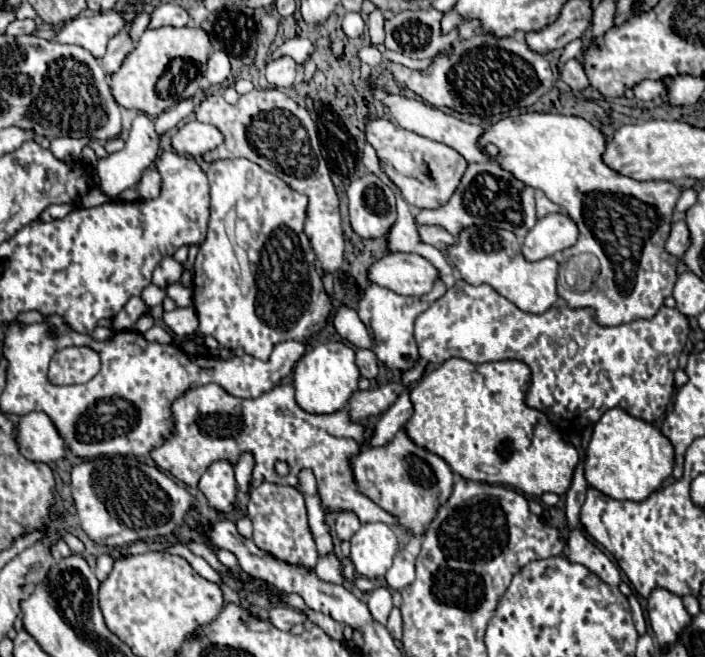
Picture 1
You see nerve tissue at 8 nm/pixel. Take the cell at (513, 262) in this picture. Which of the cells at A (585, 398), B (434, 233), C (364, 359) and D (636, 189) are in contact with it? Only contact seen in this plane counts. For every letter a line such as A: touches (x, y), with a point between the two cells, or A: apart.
A: touches (506, 297)
B: touches (452, 245)
C: apart
D: touches (556, 288)

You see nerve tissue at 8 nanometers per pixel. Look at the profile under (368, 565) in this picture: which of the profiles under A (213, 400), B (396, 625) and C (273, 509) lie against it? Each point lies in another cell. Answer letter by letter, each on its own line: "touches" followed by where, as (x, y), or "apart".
A: touches (382, 523)
B: apart
C: apart

